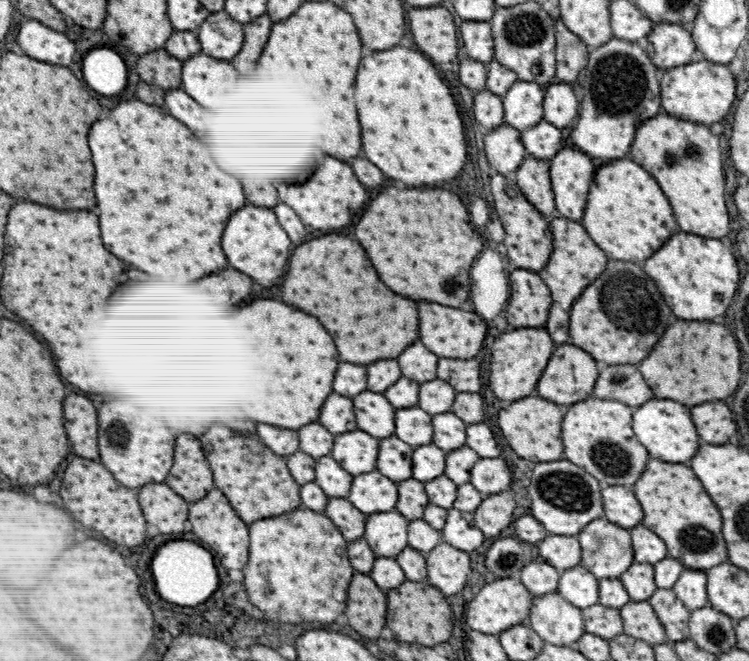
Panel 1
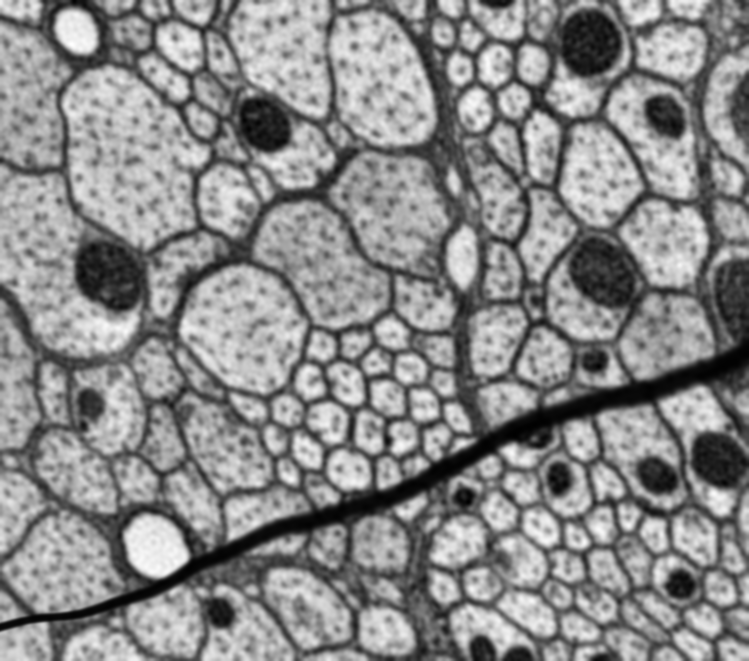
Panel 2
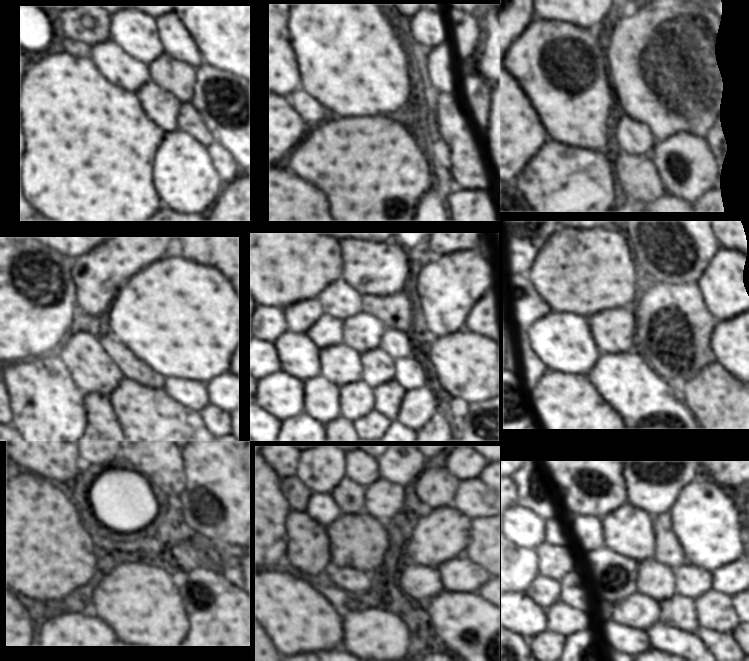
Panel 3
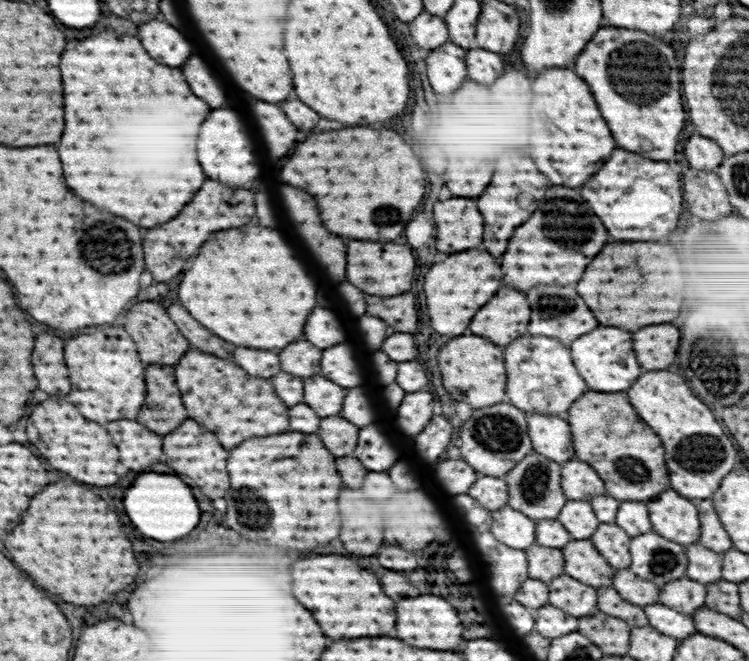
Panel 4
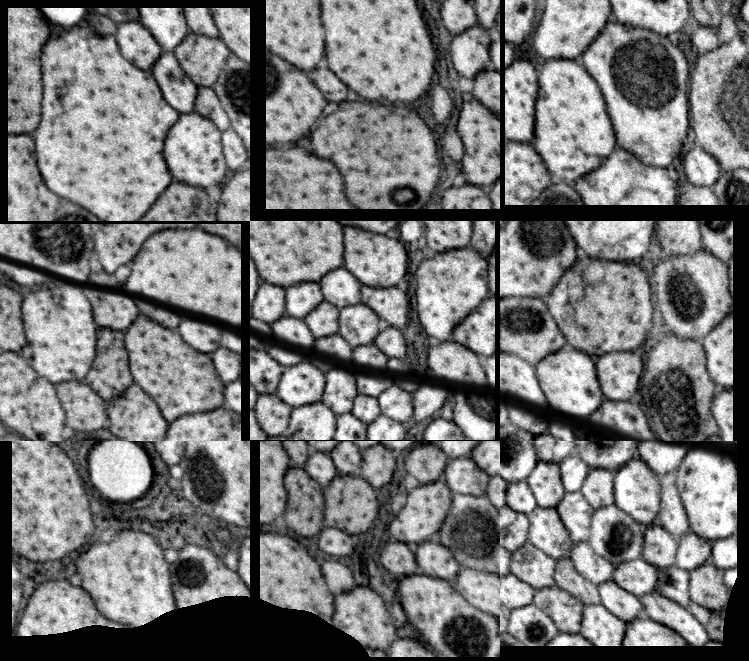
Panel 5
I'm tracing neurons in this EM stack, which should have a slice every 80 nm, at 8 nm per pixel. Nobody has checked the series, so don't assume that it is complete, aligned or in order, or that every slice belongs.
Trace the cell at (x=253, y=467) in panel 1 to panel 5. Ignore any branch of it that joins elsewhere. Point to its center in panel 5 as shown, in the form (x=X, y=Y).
(x=182, y=381)

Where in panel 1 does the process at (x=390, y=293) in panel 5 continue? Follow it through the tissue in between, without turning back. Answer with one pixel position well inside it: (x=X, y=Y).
(x=463, y=375)

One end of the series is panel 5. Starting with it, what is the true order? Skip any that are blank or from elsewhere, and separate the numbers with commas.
5, 4, 3, 2, 1

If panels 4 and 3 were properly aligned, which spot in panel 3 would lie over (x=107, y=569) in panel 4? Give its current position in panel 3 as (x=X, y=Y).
(x=70, y=563)

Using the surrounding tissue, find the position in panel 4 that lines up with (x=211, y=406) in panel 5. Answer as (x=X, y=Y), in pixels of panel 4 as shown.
(x=276, y=430)

